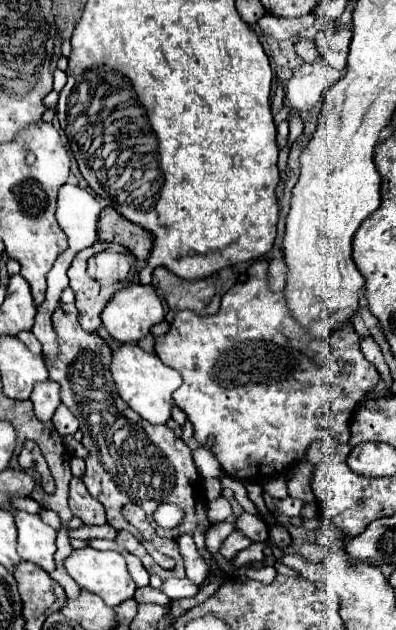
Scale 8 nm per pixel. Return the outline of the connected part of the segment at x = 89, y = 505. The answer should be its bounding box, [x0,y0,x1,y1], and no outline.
[70,477,106,525]

